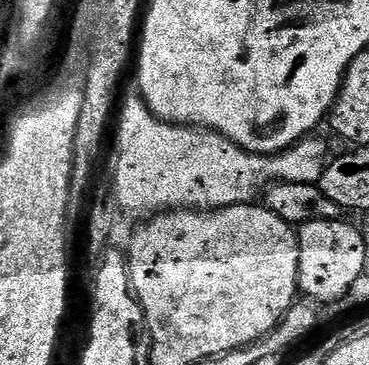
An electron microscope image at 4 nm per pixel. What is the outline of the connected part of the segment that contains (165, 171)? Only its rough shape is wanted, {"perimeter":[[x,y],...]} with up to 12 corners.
{"perimeter":[[118,108],[117,205],[151,218],[319,185],[330,148],[247,152],[207,128]]}

